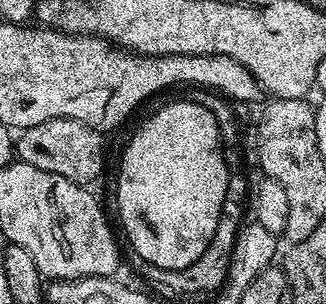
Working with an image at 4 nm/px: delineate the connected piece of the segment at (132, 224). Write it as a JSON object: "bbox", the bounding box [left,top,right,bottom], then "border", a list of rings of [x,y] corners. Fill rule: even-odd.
{"bbox":[118,99,232,269],"border":[[[189,99],[183,101],[170,101],[163,109],[158,109],[134,134],[130,137],[130,142],[126,145],[126,150],[122,153],[122,162],[118,165],[118,217],[122,220],[122,225],[126,228],[126,237],[130,240],[130,245],[134,248],[134,257],[137,260],[146,260],[155,264],[156,267],[164,269],[184,269],[195,263],[204,255],[209,247],[216,231],[217,221],[220,219],[222,205],[225,199],[225,191],[228,187],[232,172],[225,165],[223,148],[218,135],[218,124],[214,118],[214,113],[204,106],[198,105]]]}

